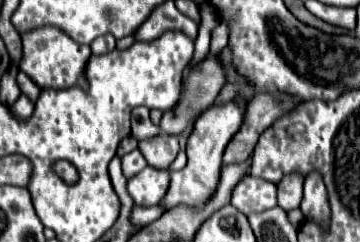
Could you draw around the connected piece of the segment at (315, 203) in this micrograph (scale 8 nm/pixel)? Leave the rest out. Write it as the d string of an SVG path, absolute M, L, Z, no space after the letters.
M312 172L304 180L304 198L302 198L300 210L304 212L306 220L326 222L330 218L330 206L328 206L326 188L324 188L324 182L318 176L318 172Z

